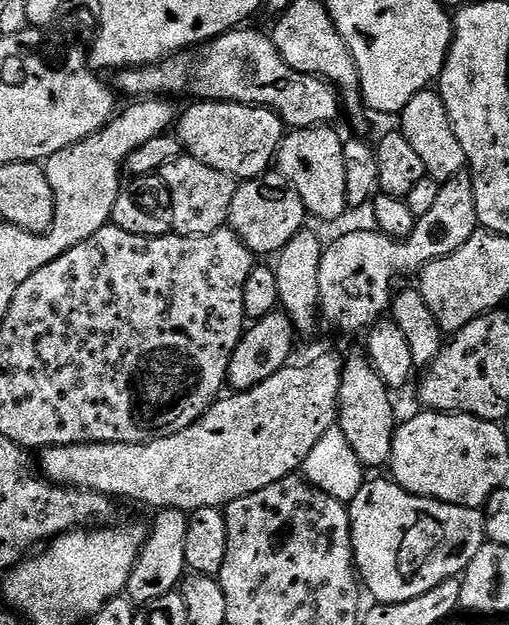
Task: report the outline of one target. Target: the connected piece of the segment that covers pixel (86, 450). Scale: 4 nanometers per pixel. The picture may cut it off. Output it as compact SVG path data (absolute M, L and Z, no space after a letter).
M328 352L305 368L286 367L250 390L217 399L186 430L178 430L178 434L166 438L145 444L67 444L45 448L39 453L39 475L47 483L65 488L99 492L109 498L129 496L136 504L149 504L152 510L173 508L191 514L203 508L223 509L230 502L266 490L266 486L274 486L274 482L303 469L318 438L337 427L344 361L343 355Z

